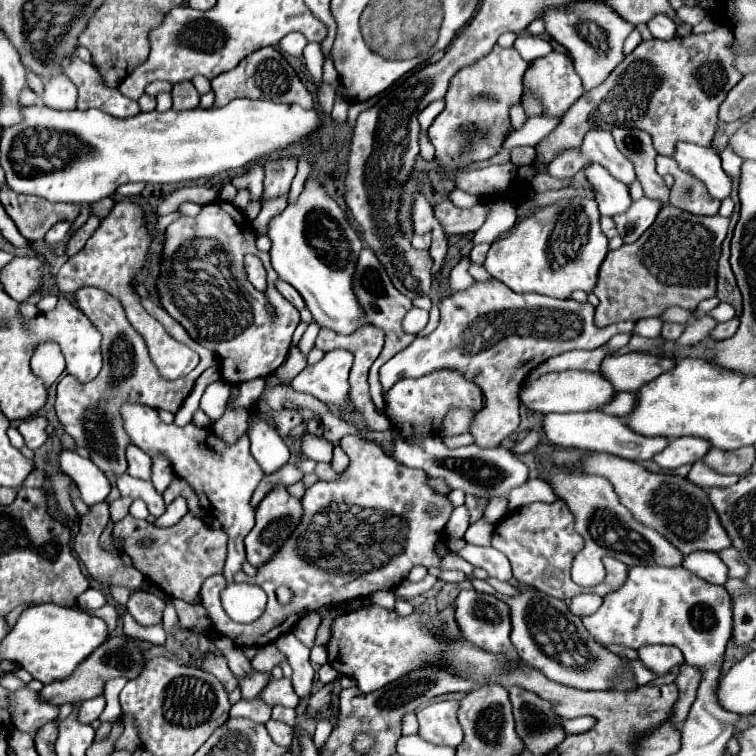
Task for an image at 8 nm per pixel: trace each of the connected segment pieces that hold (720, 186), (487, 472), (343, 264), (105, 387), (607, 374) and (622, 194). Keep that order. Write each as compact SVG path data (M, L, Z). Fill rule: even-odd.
M677 142L673 160L683 172L699 178L713 198L727 198L731 192L731 178L721 168L721 158L715 150L689 142Z
M393 430L397 438L393 448L393 458L409 468L421 468L431 478L443 478L451 490L463 490L467 496L477 496L483 500L505 498L513 488L521 486L527 480L527 466L511 454L507 448L479 448L475 444L461 448L445 448L439 436L421 436L419 442L403 442L403 438Z
M315 178L307 180L303 192L293 204L287 204L281 214L269 220L267 236L271 240L269 256L273 270L303 296L313 320L321 328L331 328L339 334L351 334L365 324L363 310L355 302L351 290L355 258L359 256L363 242L351 228L343 210Z
M81 288L81 290L75 292L75 304L83 314L87 314L87 318L103 334L103 344L101 344L103 368L101 368L101 374L97 378L93 378L91 382L81 384L77 378L65 376L57 384L57 402L55 402L57 418L61 420L65 432L75 440L77 446L87 446L91 462L101 472L105 472L105 474L113 472L119 478L127 470L125 450L131 444L127 432L123 430L121 406L123 404L143 404L143 406L151 406L151 408L157 408L157 410L171 410L175 414L181 408L183 400L193 390L193 384L201 376L201 372L205 368L217 364L215 354L211 350L203 348L203 346L199 346L183 330L183 326L179 322L175 322L159 304L143 300L145 310L155 320L159 320L163 324L167 334L171 334L181 344L195 350L201 358L197 368L193 372L189 372L185 378L179 378L175 382L167 382L167 380L159 378L151 358L147 356L147 346L145 346L143 338L133 330L133 326L129 324L129 320L123 314L123 308L119 306L119 302L113 296L109 296L103 290L95 290L95 288Z
M631 352L623 356L607 356L601 362L599 372L615 386L615 392L637 392L643 384L651 382L673 366L675 360L671 358Z
M587 162L583 166L585 178L589 180L589 184L593 186L595 192L595 200L599 204L599 212L603 216L615 216L621 214L623 210L627 210L627 206L631 206L631 198L629 198L629 190L623 182L619 182L617 178L613 178L611 174L607 174L607 170L595 162Z

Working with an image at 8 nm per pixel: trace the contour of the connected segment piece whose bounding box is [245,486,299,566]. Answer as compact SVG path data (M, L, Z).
M285 486L271 490L255 508L255 526L245 536L247 562L253 566L267 562L295 522L299 522L299 500L291 498L285 492Z

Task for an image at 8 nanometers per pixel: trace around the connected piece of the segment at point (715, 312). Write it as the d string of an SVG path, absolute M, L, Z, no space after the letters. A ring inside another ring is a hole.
M720 302L719 306L709 312L717 322L726 322L736 316L736 310L727 302Z

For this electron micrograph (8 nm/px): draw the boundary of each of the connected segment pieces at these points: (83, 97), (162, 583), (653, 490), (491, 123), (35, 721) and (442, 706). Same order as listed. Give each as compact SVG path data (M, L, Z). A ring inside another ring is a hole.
M77 56L65 58L63 72L73 80L73 84L79 90L79 98L77 98L79 110L97 108L115 118L129 118L139 112L135 100L125 98L123 94L119 94L117 88L103 86L103 78L99 78L97 70L91 64L79 60Z
M193 514L183 516L171 528L155 528L145 520L125 516L119 524L115 524L113 536L123 540L123 548L131 556L133 566L171 598L193 602L201 590L203 580L223 572L227 534L223 534L223 530L207 530L203 520ZM145 540L151 540L151 546L143 546Z
M589 452L581 458L581 464L585 474L607 478L617 492L619 502L633 514L633 518L663 534L683 556L697 550L719 552L731 546L727 532L719 524L709 494L687 478L677 474L653 474L637 462L605 452Z
M495 46L485 58L481 58L477 64L467 66L459 70L447 90L445 96L445 110L435 118L435 122L429 128L429 138L433 144L439 144L439 160L445 166L451 168L465 168L473 162L483 162L493 158L495 154L501 152L503 142L511 134L511 120L509 120L509 110L515 106L515 102L521 102L523 96L523 70L527 68L527 62L513 50L513 48L501 48Z
M25 686L25 688L17 690L17 692L11 692L11 696L9 696L9 712L13 712L13 720L15 720L17 730L35 734L35 730L39 730L43 724L57 718L59 708L43 702L37 696L37 692L31 692Z
M457 700L435 702L417 712L419 736L437 746L457 748L463 742L463 730L457 722Z

